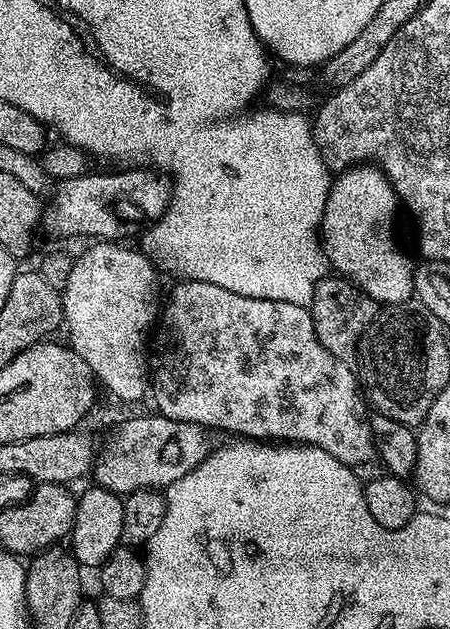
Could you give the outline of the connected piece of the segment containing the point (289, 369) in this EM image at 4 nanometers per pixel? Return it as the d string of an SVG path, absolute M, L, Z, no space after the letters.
M180 280L176 285L179 286L168 297L166 294L165 304L157 321L157 332L153 337L153 364L149 369L149 393L152 398L155 396L155 405L159 408L156 409L158 416L177 419L181 423L202 425L208 431L220 429L223 433L235 433L231 435L239 439L254 439L264 443L312 445L321 451L329 451L333 459L352 467L360 467L359 465L365 464L366 461L376 460L377 441L371 431L369 405L361 392L356 372L348 362L337 359L332 353L325 351L325 347L321 347L308 306L281 303L273 299L249 299L245 295L225 291L225 287L217 287L217 283Z

